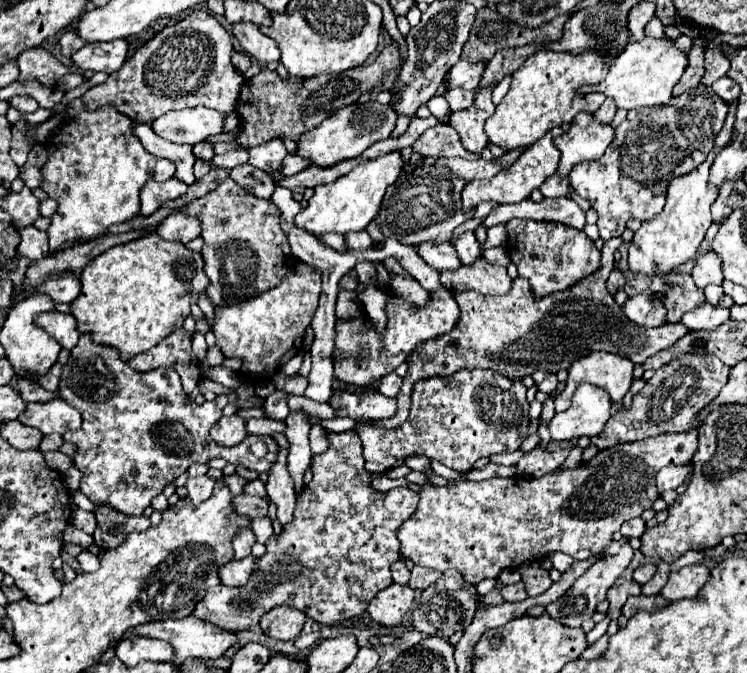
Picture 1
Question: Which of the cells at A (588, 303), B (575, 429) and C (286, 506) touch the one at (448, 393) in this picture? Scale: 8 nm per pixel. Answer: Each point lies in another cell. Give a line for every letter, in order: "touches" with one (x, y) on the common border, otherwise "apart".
A: touches (442, 376)
B: apart
C: apart

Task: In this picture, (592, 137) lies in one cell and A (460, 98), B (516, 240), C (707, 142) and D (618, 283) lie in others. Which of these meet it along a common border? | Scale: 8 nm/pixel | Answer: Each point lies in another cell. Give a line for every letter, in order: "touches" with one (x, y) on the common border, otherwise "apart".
A: apart
B: apart
C: touches (594, 159)
D: apart

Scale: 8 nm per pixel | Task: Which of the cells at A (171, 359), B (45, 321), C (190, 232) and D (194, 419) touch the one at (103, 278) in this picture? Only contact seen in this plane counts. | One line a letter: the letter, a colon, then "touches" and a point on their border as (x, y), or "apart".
A: touches (154, 345)
B: touches (76, 323)
C: touches (168, 239)
D: touches (105, 345)

